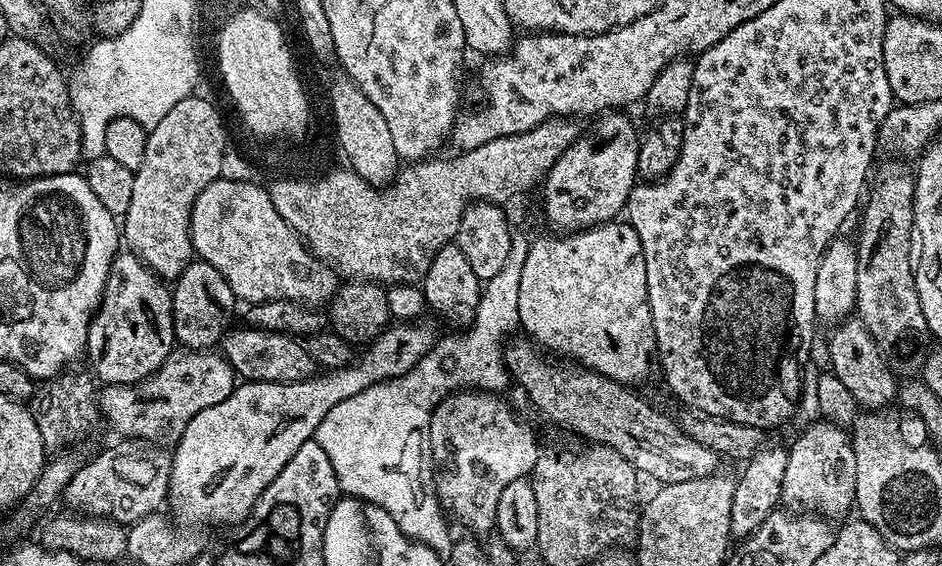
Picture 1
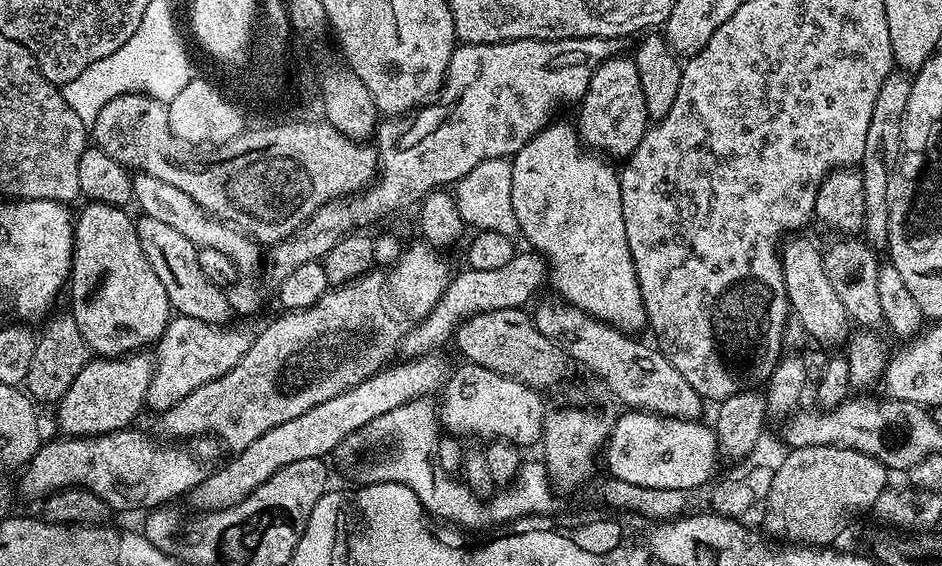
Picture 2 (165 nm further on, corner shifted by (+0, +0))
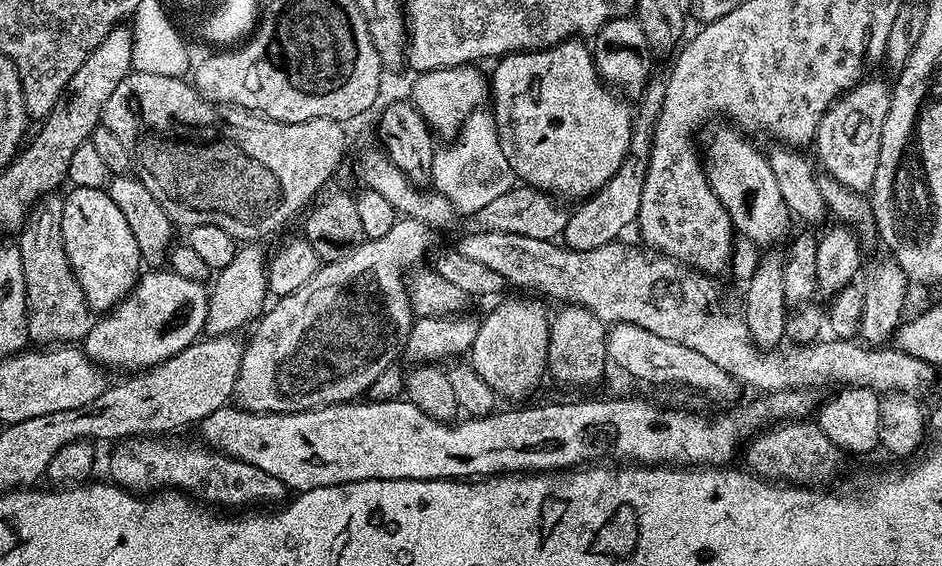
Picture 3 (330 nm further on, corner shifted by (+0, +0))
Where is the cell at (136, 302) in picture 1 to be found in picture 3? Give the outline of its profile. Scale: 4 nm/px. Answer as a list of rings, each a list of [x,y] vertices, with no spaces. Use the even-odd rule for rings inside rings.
[[[72,188],[69,193],[64,196],[62,206],[62,242],[66,246],[66,258],[78,278],[78,286],[82,286],[89,309],[103,314],[125,300],[142,275],[138,242],[134,242],[126,217],[110,202],[105,189]]]

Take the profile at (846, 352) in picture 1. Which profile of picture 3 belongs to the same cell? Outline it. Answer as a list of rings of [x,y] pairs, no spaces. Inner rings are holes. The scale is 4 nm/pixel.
[[[722,124],[711,134],[706,150],[703,149],[702,163],[711,189],[730,214],[733,229],[743,239],[766,248],[776,245],[774,243],[789,235],[792,215],[782,198],[767,155],[743,136],[739,129]]]

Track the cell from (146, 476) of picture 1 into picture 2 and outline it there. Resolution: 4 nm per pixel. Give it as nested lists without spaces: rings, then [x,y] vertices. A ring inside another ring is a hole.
[[[409,243],[405,247],[403,254],[398,258],[398,262],[394,262],[390,268],[373,267],[372,271],[367,272],[365,276],[360,276],[357,280],[352,280],[348,284],[337,284],[329,287],[328,292],[322,294],[322,298],[318,298],[318,302],[314,306],[305,308],[302,312],[285,311],[280,314],[284,316],[278,317],[277,320],[266,325],[261,332],[257,331],[255,333],[250,350],[246,350],[246,354],[242,354],[240,364],[234,366],[234,370],[222,374],[222,378],[214,378],[214,382],[206,382],[206,386],[198,386],[198,390],[186,394],[186,398],[182,398],[182,402],[178,402],[172,408],[167,408],[164,412],[159,413],[155,417],[157,428],[155,431],[161,437],[171,438],[176,442],[193,436],[207,436],[215,438],[225,449],[232,448],[231,451],[233,453],[241,452],[246,450],[246,446],[250,446],[250,442],[254,442],[254,438],[262,438],[262,434],[266,434],[266,430],[274,430],[274,426],[282,426],[282,422],[290,422],[290,418],[298,418],[298,414],[306,414],[306,410],[326,402],[326,398],[334,398],[346,391],[347,388],[352,388],[358,382],[362,382],[367,376],[372,376],[375,372],[380,371],[393,359],[391,356],[395,350],[397,352],[398,347],[403,343],[404,335],[415,324],[418,324],[423,316],[430,314],[430,310],[438,302],[438,298],[442,298],[450,279],[448,264],[440,257],[443,255],[437,249],[430,247],[428,243],[419,243],[412,245]]]

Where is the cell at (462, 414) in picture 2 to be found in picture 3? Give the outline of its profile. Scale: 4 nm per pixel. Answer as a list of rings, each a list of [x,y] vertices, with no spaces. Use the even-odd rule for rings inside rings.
[[[512,294],[512,295],[516,296],[510,297],[509,300],[501,299],[499,302],[496,302],[496,303],[501,302],[501,304],[494,305],[493,308],[490,309],[489,312],[485,314],[484,320],[482,316],[482,319],[479,321],[480,329],[478,330],[478,334],[474,338],[474,346],[472,347],[470,353],[470,363],[472,365],[473,370],[475,370],[478,376],[482,378],[482,381],[486,382],[486,385],[492,388],[495,393],[499,394],[501,397],[503,397],[503,399],[505,396],[506,399],[512,400],[508,402],[520,402],[523,401],[520,400],[523,398],[523,396],[530,395],[531,392],[534,391],[535,388],[539,386],[540,379],[542,378],[545,379],[546,369],[548,367],[548,325],[550,323],[550,312],[547,312],[547,310],[544,309],[545,301],[543,299],[533,298],[531,295],[528,294]]]

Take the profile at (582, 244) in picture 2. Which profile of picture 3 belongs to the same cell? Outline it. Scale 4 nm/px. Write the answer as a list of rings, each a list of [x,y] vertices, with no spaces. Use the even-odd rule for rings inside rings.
[[[583,39],[564,40],[552,48],[537,48],[535,52],[509,52],[507,56],[499,57],[495,64],[496,69],[493,70],[492,76],[490,72],[490,111],[496,120],[498,141],[517,181],[523,182],[529,188],[538,188],[542,192],[555,194],[560,198],[565,198],[564,196],[587,198],[594,195],[602,186],[606,186],[606,182],[610,182],[614,174],[618,174],[622,162],[628,157],[634,112],[632,108],[628,109],[629,101],[623,95],[617,94],[601,81],[596,73],[596,63],[592,60],[592,49]]]

